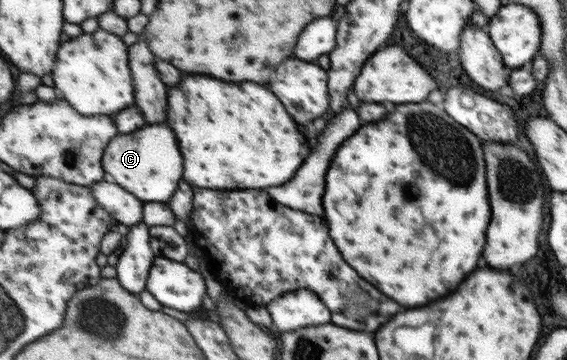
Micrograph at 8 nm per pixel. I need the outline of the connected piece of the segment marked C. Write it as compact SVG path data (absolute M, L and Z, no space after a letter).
M149 124L139 132L121 134L107 146L103 160L107 174L115 178L115 183L127 188L144 202L169 202L183 180L183 154L175 130L169 124Z

